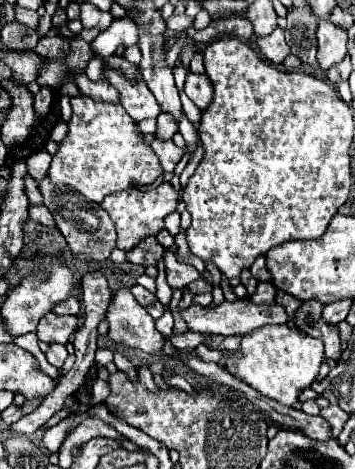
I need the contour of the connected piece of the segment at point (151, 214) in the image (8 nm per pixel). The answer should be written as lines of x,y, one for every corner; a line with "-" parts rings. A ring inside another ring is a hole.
161,183
155,189
147,189
147,191
139,191
139,189
125,189
113,195
107,195
101,203
101,207
109,213
109,217
113,219
115,227
117,227
117,247
123,251
131,251
139,241
143,241
149,235
157,235
163,229
163,219
165,215
169,215
171,211
175,211
177,205
177,191
173,189
173,185
169,183

